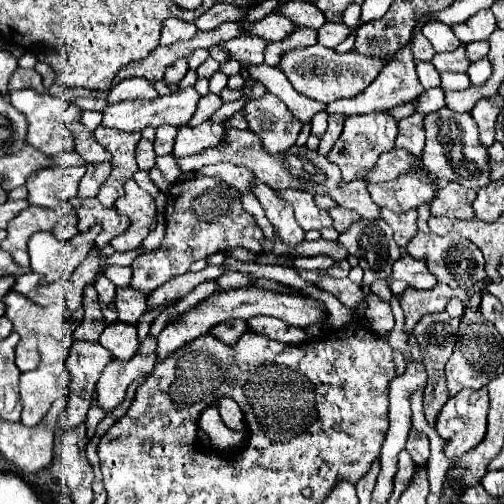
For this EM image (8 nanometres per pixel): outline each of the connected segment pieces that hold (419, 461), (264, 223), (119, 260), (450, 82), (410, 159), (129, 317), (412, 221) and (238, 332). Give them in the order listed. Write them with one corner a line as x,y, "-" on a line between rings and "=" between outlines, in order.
414,428
410,430
408,442
406,442
406,452
412,456
416,466
426,468
428,466
428,456
430,456
430,444
428,444
428,436
416,432
=
242,192
242,206
248,214
252,214
252,218
256,220
256,224
264,230
264,238
266,238
266,244
264,244
264,250
270,248
272,244
272,234
274,234
274,228
272,228
272,222
268,220
266,212
264,212
264,206
258,202
258,198
252,194
252,192
=
132,250
132,252
112,252
112,254
106,256
106,266
112,266
112,264
130,266
138,254
140,254
138,250
=
444,72
442,76
442,90
466,90
468,86
472,86
468,74
452,74
452,72
=
394,148
390,152
384,152
374,168
370,168
364,176
366,182
388,182
404,174
410,166
416,164
418,158
414,158
408,150
404,148
=
124,286
116,290
116,308
118,320
126,324
136,324
138,318
146,312
146,294
138,292
132,286
=
386,208
380,210
382,218
392,226
394,230
394,240
400,248
406,248
406,244
412,240
412,236
416,236
418,232
418,226
416,226
416,218
418,218
418,212
416,210
408,210
404,214
394,214
=
228,320
228,322
222,322
222,324
218,324
216,328
212,328
210,334
232,346
232,344
236,344
236,340
238,340
246,330
248,330
248,324
246,324
244,320

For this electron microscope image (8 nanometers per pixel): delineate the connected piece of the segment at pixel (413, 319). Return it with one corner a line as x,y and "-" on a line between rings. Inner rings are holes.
480,280
480,284
474,284
472,288
450,288
446,284
438,284
436,288
430,290
416,290
416,288
408,288
404,294
400,294
400,306
404,310
404,318
406,318
406,326
404,332
408,334
408,344
410,344
410,356
414,360
422,360
420,350
416,340
412,338
412,328
416,326
416,322
430,312
444,312
446,310
446,302
450,298
460,298
464,304
468,300
470,294
474,292
484,292
484,288
488,288
490,280

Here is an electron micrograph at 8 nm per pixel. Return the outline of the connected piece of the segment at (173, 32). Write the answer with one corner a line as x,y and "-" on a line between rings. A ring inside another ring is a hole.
166,20
160,36
160,44
174,44
178,40
190,40
198,32
194,22
184,22
184,20

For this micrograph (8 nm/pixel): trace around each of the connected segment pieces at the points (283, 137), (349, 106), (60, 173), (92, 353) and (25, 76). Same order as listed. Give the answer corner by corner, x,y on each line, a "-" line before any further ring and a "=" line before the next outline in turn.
266,92
262,98
248,100
242,112
246,116
248,130
262,140
268,154
286,152
296,144
302,126
294,116
290,116
286,104
282,104
270,92
=
410,46
402,48
382,70
380,74
376,76
376,80
366,88
362,90
360,94
352,96
352,98
342,98
342,100
334,100
326,106
326,112
328,114
344,114
344,116
354,116
354,114
370,114
370,112
382,112
382,110
392,110
394,106
398,104
406,104
410,100
414,100
416,96
422,94
422,86
418,82
418,76
416,76
416,70
414,70
414,60
412,60
412,52
410,52
=
50,166
34,172
26,180
28,202
34,206
54,208
60,214
60,220
54,228
60,240
70,240
74,234
78,234
76,212
70,200
78,194
78,182
84,176
84,172
86,166
76,166
76,168
=
74,340
72,352
68,356
70,396
64,410
66,428
78,426
84,420
96,380
108,362
112,362
112,354
100,342
=
16,68
10,84
8,84
8,92
14,92
14,90
26,90
26,88
32,88
36,92
46,92
46,88
42,86
42,78
36,70
22,70
22,68

